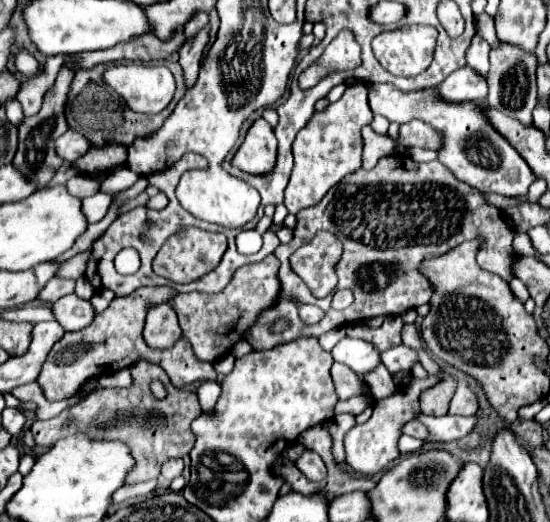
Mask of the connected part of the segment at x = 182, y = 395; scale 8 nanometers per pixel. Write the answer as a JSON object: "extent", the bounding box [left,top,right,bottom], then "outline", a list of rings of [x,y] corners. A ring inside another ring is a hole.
{"extent":[32,360,202,486],"outline":[[[140,360],[132,364],[132,386],[130,388],[100,388],[90,392],[84,400],[74,404],[68,410],[62,410],[56,418],[34,422],[32,434],[38,446],[52,448],[60,438],[66,438],[70,434],[84,434],[90,440],[120,440],[130,448],[130,454],[134,458],[134,466],[126,476],[124,486],[132,486],[138,482],[154,480],[160,476],[160,466],[168,458],[182,458],[192,450],[194,434],[192,434],[192,420],[202,414],[198,396],[192,390],[176,388],[168,374],[148,362]],[[150,380],[162,380],[168,388],[168,398],[156,400],[148,388]]]}

